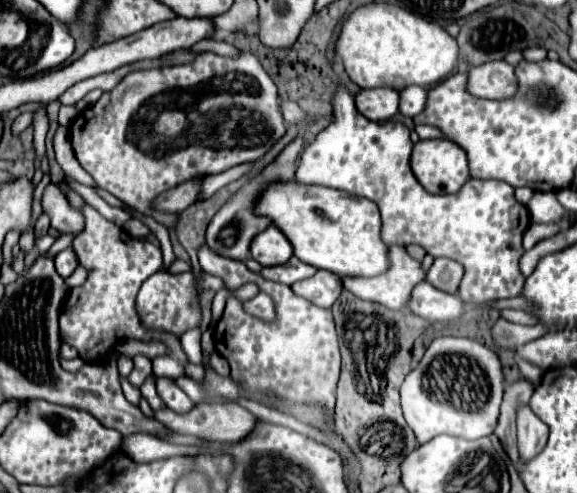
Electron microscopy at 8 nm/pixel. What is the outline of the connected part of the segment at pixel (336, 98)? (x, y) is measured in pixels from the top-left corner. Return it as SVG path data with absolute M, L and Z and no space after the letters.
M337 84L337 90L333 94L333 112L335 122L329 124L325 130L317 134L313 144L305 148L305 152L299 158L295 180L305 186L325 186L349 192L353 196L361 196L367 200L373 200L379 206L381 220L383 220L383 240L387 244L419 244L423 246L431 256L439 258L453 258L463 264L465 276L459 286L459 296L463 302L483 304L487 300L499 300L499 298L515 298L519 296L519 290L523 288L523 274L519 272L519 258L523 256L523 234L531 224L531 216L527 206L519 204L515 200L515 190L507 182L499 180L467 180L467 184L457 194L447 196L435 196L429 194L411 172L411 152L413 142L409 138L409 128L401 122L371 122L355 108L355 98L349 94L349 90L343 84Z

